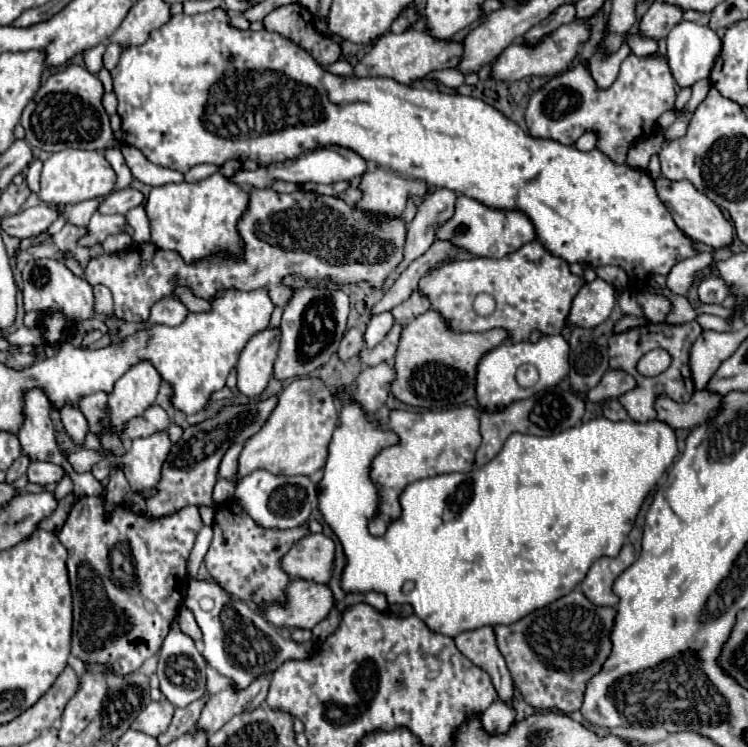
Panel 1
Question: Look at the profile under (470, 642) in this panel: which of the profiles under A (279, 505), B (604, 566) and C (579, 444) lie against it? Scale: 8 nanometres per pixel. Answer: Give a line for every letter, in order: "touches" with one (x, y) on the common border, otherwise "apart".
A: apart
B: apart
C: touches (474, 629)

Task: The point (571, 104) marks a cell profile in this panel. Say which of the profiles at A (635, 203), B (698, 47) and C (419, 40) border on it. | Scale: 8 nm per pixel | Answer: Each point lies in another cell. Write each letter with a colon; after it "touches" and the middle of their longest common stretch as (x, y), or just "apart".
A: touches (550, 139)
B: touches (670, 71)
C: apart

